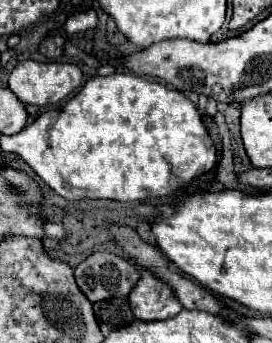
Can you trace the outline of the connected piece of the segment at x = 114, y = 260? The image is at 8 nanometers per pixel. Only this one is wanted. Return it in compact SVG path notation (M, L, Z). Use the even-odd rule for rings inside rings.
M97 251L75 269L75 281L91 303L127 297L137 279L139 267L111 251Z

